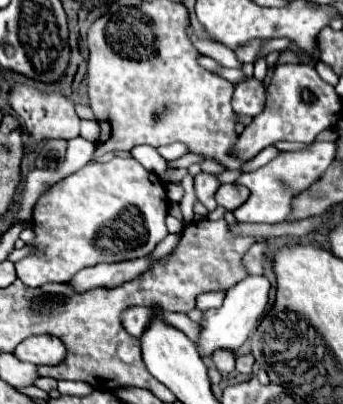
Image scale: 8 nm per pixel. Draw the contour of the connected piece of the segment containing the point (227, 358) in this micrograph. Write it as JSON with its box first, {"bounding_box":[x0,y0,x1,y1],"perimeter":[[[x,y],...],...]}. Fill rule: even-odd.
{"bounding_box":[212,349,236,373],"perimeter":[[[216,349],[212,353],[212,361],[220,373],[232,373],[234,371],[234,359],[236,359],[236,353],[230,349]]]}

